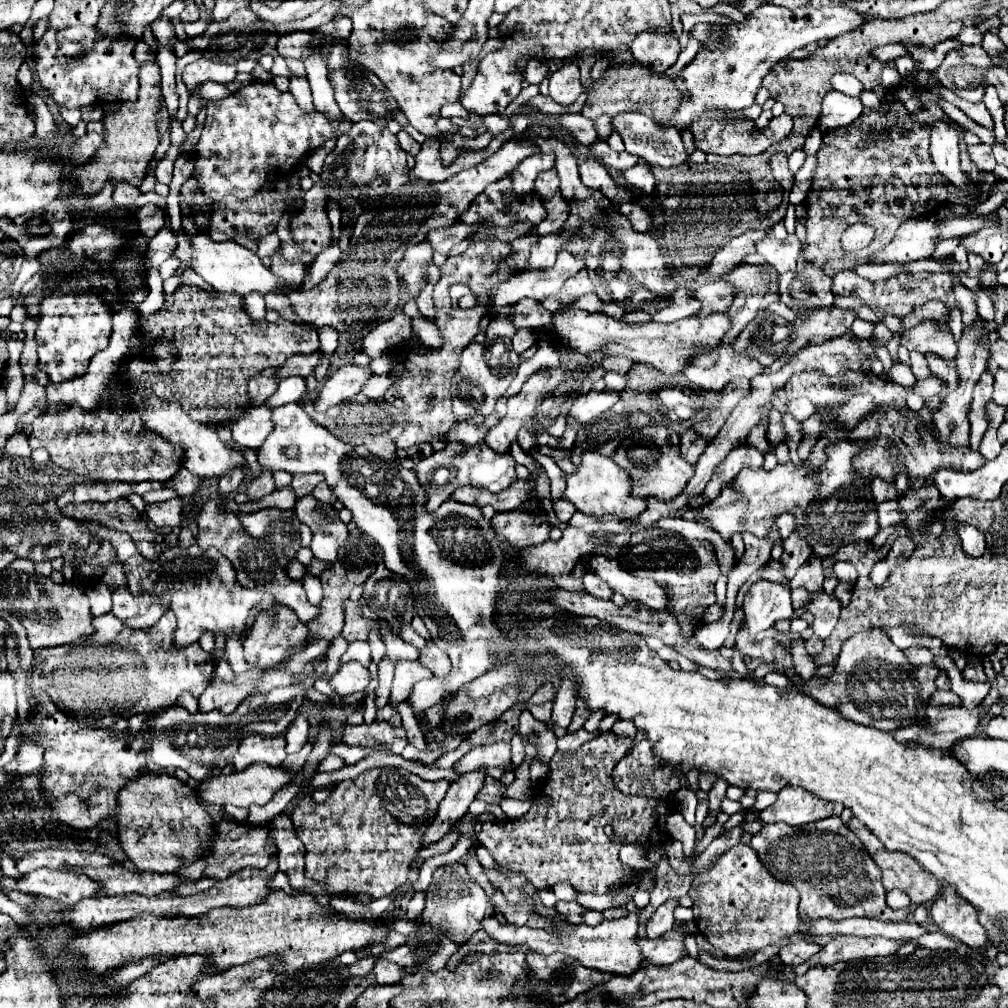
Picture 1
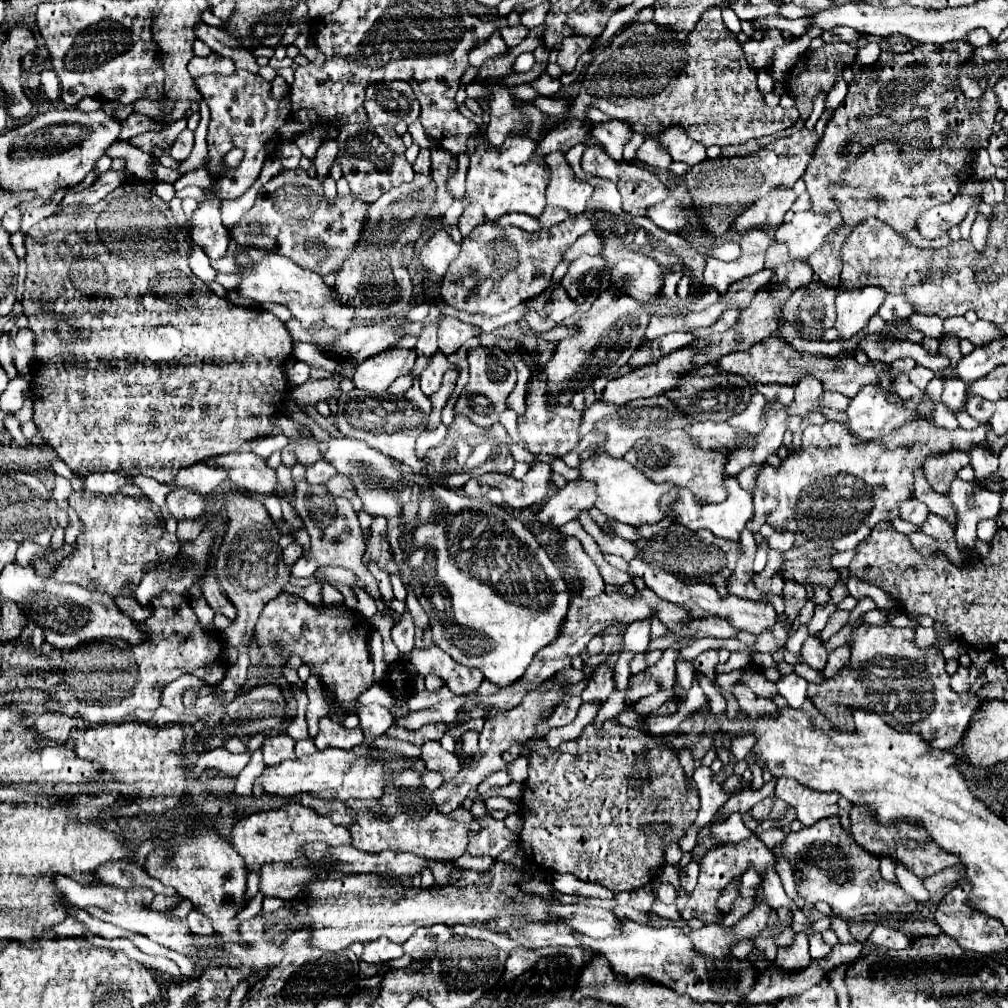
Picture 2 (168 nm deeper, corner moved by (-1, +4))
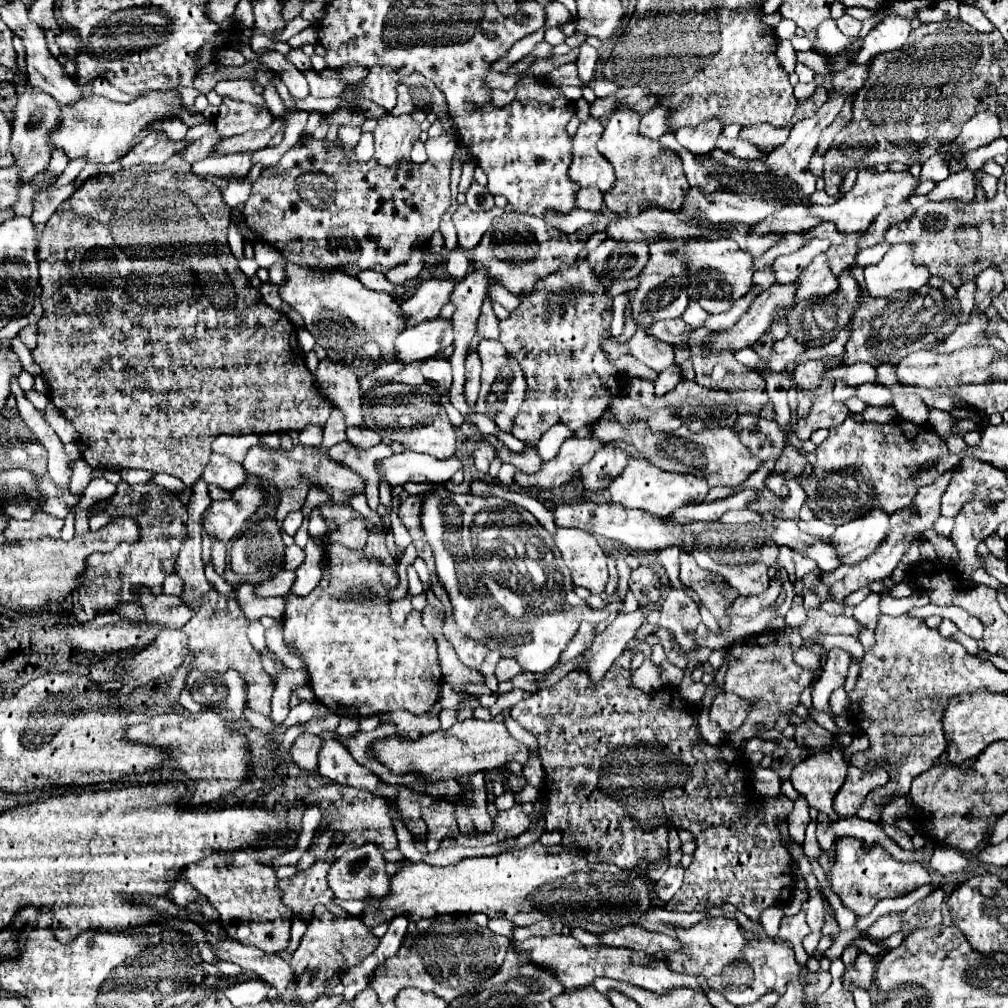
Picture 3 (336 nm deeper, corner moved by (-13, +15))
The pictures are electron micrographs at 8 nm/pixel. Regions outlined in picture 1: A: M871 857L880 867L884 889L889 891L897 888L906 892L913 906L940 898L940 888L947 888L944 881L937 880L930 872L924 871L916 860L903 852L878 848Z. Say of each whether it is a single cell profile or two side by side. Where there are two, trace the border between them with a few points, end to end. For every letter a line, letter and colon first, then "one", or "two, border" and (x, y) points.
A: one

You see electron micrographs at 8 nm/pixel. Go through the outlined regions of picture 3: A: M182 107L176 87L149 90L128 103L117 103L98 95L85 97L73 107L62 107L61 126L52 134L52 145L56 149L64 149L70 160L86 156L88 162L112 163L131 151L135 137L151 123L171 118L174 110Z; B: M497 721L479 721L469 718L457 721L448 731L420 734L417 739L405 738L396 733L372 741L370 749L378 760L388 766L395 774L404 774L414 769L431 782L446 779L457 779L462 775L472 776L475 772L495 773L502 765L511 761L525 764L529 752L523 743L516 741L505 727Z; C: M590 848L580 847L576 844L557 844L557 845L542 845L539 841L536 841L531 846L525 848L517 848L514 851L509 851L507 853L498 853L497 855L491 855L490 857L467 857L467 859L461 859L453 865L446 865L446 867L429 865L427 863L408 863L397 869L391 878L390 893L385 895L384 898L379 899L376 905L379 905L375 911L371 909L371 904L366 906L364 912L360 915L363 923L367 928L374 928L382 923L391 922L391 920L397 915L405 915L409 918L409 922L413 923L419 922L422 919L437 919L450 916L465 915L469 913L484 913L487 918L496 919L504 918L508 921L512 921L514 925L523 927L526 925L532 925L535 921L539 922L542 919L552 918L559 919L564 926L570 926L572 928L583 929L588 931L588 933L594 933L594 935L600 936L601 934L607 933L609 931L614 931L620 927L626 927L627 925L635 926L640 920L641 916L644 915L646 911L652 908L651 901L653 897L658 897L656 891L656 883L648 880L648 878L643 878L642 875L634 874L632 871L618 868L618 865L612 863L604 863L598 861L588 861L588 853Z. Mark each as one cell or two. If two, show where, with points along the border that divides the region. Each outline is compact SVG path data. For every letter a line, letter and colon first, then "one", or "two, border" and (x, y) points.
A: one
B: one
C: one

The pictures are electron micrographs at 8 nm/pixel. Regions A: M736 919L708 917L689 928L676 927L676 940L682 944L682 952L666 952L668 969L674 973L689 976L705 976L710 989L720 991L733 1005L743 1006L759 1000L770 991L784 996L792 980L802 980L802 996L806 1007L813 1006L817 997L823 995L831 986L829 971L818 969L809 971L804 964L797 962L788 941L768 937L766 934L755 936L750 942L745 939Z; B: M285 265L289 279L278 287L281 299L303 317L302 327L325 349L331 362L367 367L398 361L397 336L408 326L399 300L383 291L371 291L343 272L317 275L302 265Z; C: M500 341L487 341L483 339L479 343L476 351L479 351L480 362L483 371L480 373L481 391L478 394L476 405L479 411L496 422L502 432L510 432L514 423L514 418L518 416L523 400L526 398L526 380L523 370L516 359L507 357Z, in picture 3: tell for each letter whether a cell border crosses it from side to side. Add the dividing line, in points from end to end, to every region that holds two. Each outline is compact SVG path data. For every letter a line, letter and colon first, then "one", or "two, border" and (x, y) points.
A: one
B: one
C: one

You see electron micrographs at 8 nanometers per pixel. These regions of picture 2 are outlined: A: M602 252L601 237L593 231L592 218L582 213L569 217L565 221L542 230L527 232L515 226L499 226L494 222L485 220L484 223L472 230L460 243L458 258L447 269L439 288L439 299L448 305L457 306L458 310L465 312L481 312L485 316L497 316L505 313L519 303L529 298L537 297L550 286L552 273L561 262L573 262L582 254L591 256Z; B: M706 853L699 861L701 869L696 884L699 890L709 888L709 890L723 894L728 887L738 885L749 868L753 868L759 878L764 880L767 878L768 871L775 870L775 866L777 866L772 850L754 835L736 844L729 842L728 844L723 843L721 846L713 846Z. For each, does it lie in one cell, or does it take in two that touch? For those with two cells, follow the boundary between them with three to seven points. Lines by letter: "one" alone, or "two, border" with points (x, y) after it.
A: two, border (592, 230), (587, 230), (579, 235), (562, 252), (562, 261)
B: one

